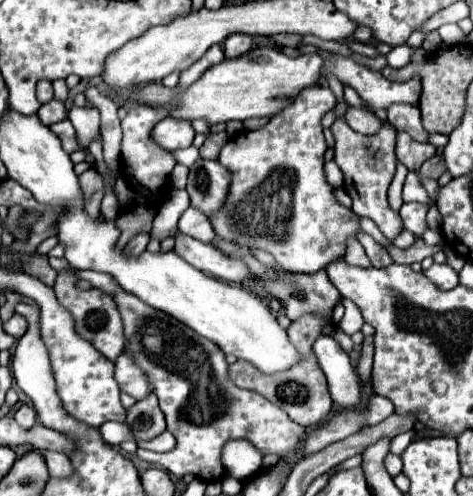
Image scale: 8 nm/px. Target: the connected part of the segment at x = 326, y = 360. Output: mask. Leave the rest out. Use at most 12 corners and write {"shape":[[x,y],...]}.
{"shape":[[322,335],[314,353],[336,407],[358,409],[360,379],[338,341]]}

